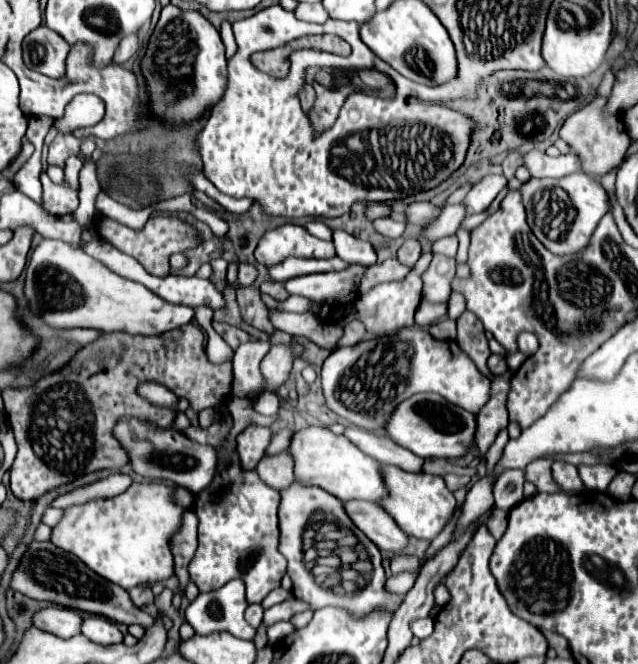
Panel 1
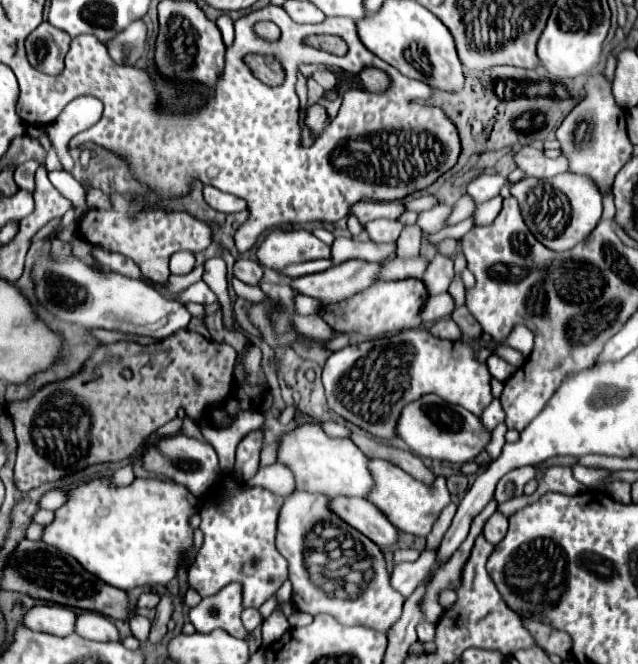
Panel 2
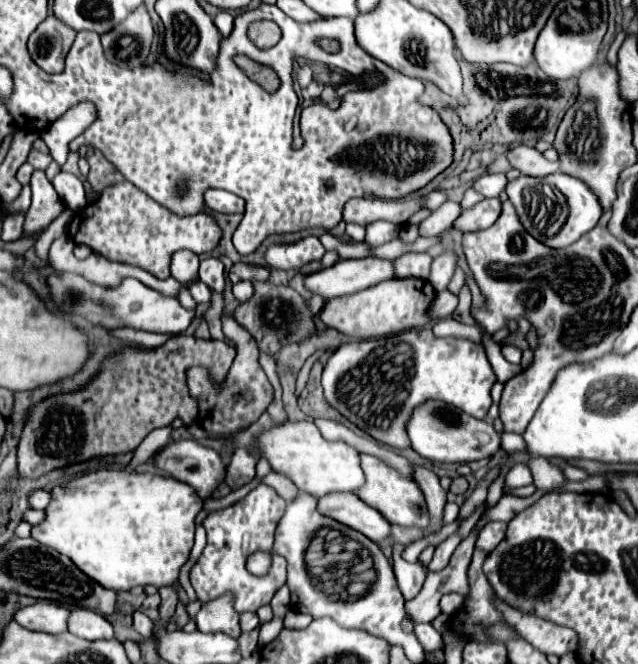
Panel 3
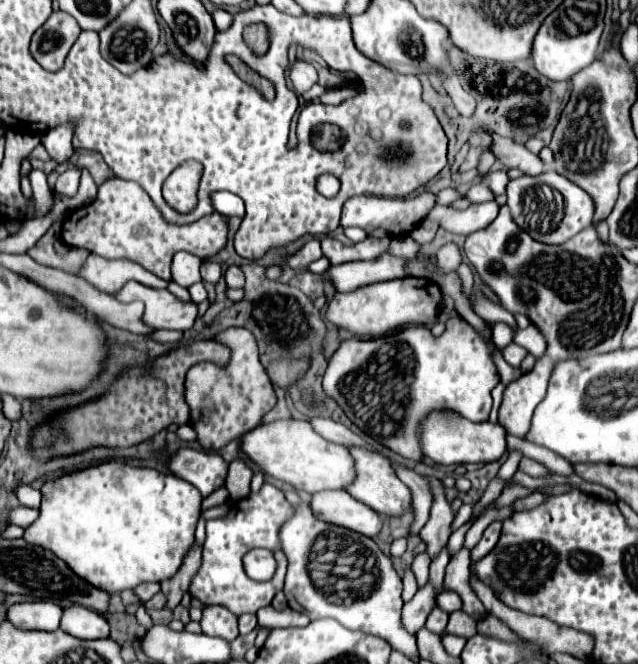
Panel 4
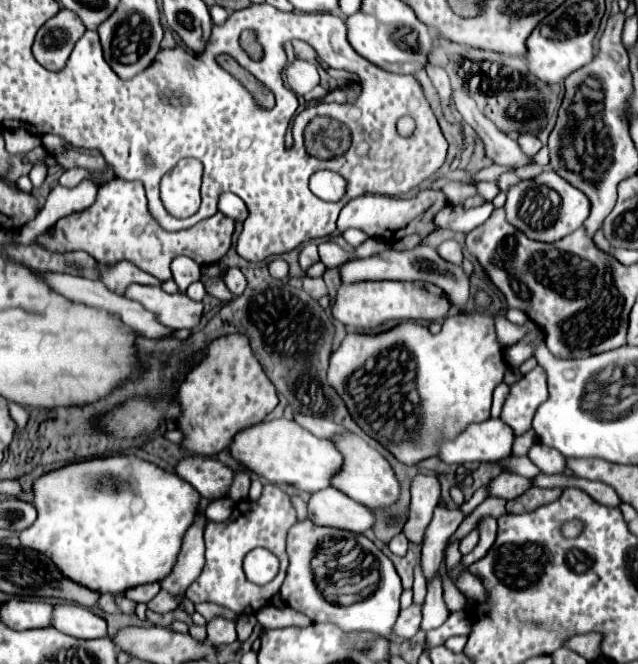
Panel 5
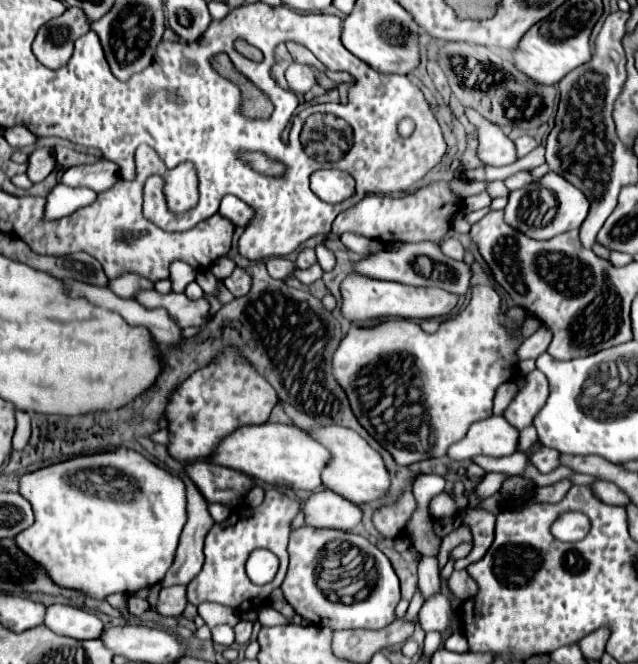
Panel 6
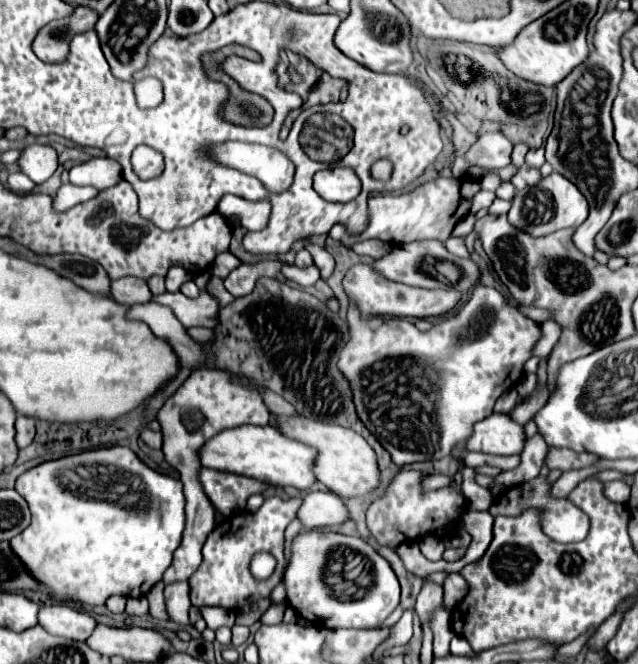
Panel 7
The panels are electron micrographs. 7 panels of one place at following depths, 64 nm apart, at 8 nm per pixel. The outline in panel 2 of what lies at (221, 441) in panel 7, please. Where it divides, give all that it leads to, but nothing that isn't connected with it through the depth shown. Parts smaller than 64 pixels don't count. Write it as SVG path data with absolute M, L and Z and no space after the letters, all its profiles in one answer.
M302 424L292 432L284 434L280 440L278 462L290 466L296 478L296 488L310 492L324 492L330 498L336 496L360 496L366 498L374 488L372 472L368 470L368 458L350 438L332 438L320 424Z

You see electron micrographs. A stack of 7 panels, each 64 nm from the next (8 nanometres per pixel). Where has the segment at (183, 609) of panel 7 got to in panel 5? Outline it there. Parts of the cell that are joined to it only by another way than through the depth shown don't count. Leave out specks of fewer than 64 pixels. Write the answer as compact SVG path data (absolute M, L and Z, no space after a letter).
M160 590L160 592L148 602L148 608L154 610L154 612L170 612L170 610L174 610L178 604L180 604L180 598L172 598L168 592Z

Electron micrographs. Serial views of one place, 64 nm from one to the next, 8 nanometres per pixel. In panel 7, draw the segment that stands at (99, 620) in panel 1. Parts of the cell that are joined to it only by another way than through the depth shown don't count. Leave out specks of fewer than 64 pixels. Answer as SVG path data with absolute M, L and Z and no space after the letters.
M52 604L44 606L40 610L40 620L38 624L52 632L54 636L62 638L72 638L72 640L88 640L88 636L96 628L96 620L92 614L76 610L68 604Z

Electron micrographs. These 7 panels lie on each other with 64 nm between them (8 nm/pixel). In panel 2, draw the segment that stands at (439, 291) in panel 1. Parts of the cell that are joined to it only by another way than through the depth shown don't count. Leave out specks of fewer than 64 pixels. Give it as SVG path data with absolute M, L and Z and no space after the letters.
M436 254L434 260L428 264L424 276L422 276L422 282L428 290L428 296L438 296L438 294L448 292L448 286L450 286L452 280L454 280L454 262L452 262L452 258Z

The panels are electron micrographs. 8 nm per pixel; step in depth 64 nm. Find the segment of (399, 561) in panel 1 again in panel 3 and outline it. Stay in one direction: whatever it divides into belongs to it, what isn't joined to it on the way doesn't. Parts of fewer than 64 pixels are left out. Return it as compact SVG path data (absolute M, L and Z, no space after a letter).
M424 536L422 540L418 540L418 542L410 544L410 546L406 546L404 552L402 552L402 558L404 558L404 560L418 560L420 552L422 552L430 542L434 542L434 536Z

